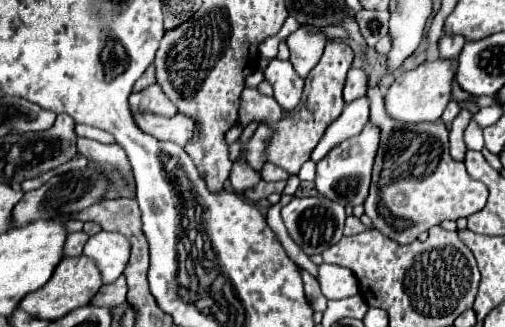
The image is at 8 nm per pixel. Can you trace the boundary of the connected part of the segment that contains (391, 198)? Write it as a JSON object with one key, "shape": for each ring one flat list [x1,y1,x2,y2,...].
{"shape":[[368,87,370,97,370,121,380,129,380,145,376,151,374,167,372,167,372,183,370,193,364,203,366,215,372,219,374,229,384,233,396,243,412,243,420,233,438,225,444,219,456,221,458,217,468,217,480,211,486,205,488,189,484,183,474,181,464,163,458,163,448,153,448,129,442,121,434,123,400,123,388,117,384,111,382,91,376,87]]}

